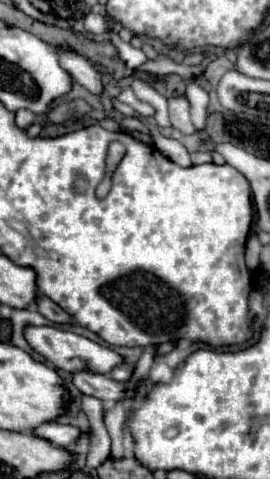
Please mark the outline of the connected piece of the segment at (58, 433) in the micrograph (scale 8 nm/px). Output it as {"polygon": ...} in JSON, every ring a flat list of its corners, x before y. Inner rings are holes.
{"polygon":[[43,423,39,427,35,427,31,431,33,435,49,441,55,447,65,447,69,443,73,443,79,437,79,429,71,427,71,425,59,425,59,423]]}

